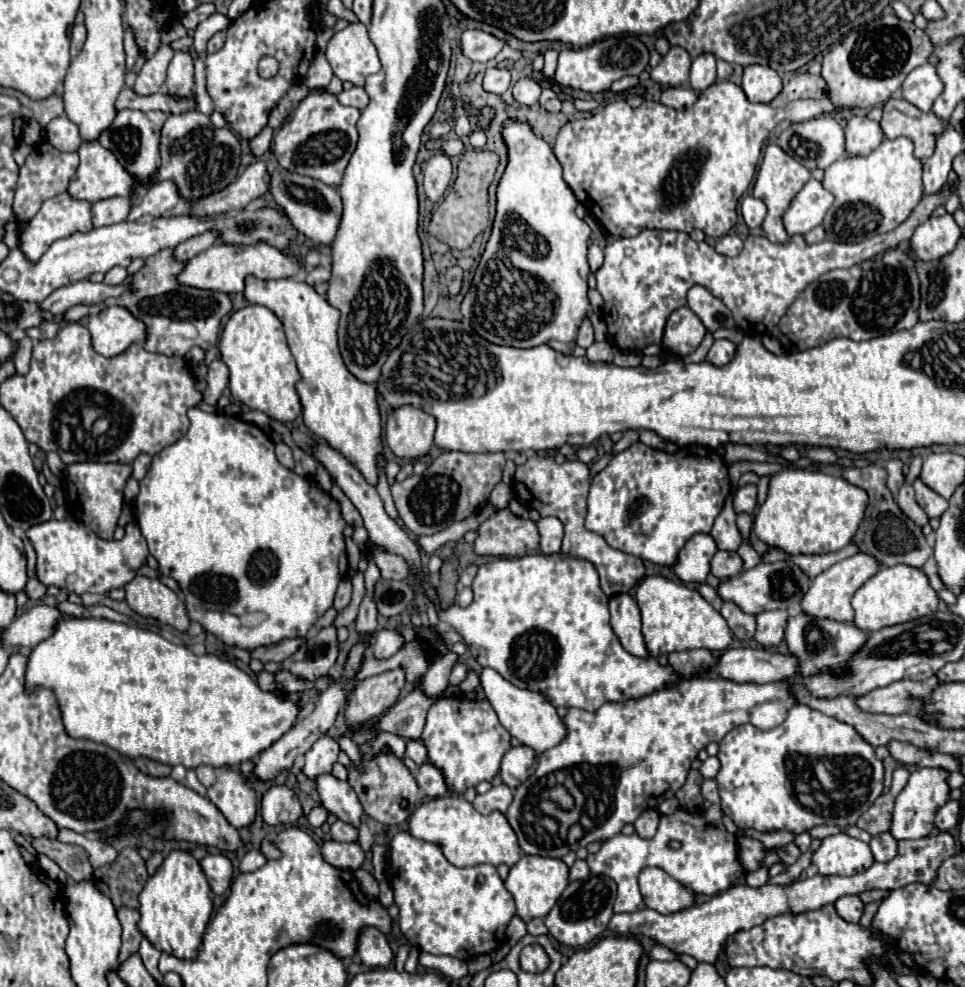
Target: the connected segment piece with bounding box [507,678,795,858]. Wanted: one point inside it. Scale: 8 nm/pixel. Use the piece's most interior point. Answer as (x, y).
(614, 762)

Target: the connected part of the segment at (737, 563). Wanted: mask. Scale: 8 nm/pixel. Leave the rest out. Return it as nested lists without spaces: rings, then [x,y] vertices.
[[[717,550],[713,560],[711,560],[711,574],[717,578],[733,578],[741,572],[741,558],[737,552],[727,552],[727,550]]]

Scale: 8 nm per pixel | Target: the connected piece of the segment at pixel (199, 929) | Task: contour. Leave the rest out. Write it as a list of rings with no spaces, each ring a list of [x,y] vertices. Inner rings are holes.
[[[173,850],[155,876],[151,876],[139,896],[139,932],[161,952],[181,960],[197,960],[203,934],[211,920],[211,890],[199,862],[185,850]]]

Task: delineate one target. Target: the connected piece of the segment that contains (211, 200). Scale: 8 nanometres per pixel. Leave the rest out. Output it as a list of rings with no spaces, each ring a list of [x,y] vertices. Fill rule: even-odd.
[[[255,160],[229,188],[207,196],[201,204],[193,204],[191,214],[195,216],[217,216],[229,210],[241,210],[255,198],[269,192],[269,170],[267,164]]]

